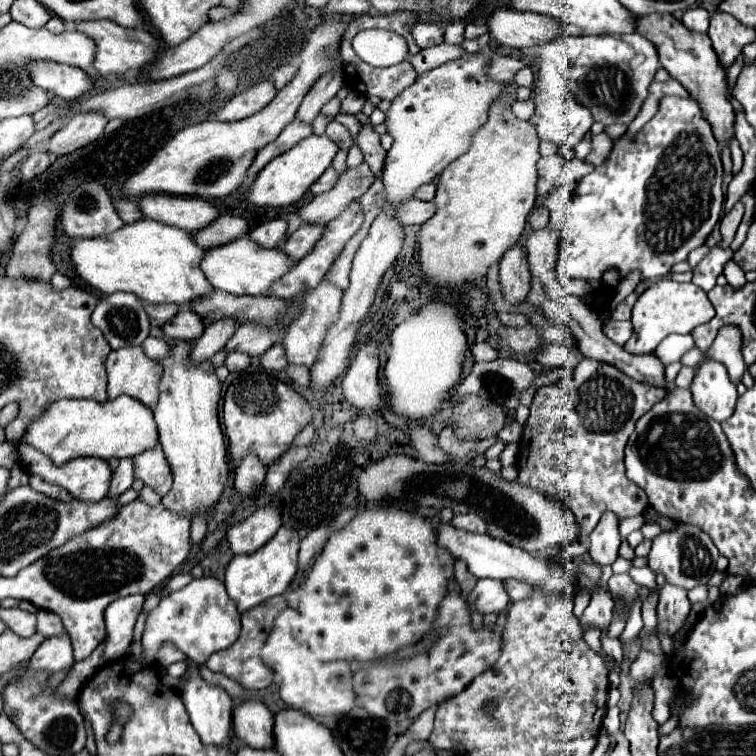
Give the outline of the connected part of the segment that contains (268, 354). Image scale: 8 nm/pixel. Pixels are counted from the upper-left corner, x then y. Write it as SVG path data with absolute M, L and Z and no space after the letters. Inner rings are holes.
M275 343L273 347L269 347L263 355L261 355L261 365L267 371L283 371L287 367L287 359L285 359L285 349L281 343Z

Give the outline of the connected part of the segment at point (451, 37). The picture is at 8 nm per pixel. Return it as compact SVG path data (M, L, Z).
M449 21L449 25L445 25L445 43L463 43L463 31L465 31L465 21Z

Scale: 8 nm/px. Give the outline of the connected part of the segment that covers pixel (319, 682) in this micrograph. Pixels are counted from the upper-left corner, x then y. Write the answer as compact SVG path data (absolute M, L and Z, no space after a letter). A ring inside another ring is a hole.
M301 585L291 591L297 592L297 606L288 606L287 609L283 609L277 617L275 617L275 625L273 625L273 631L269 633L267 637L267 643L263 645L261 649L261 659L263 663L275 673L275 681L277 681L277 687L279 687L279 697L283 699L285 705L289 705L291 709L297 709L297 711L303 711L305 715L335 715L335 713L347 713L353 709L355 705L355 695L353 695L353 687L351 687L351 679L353 679L353 673L351 673L351 665L345 663L345 661L325 661L319 653L311 651L305 637L303 637L303 619L299 615L299 589Z

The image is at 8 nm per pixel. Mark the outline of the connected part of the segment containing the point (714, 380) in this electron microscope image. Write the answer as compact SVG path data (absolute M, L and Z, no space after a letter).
M707 361L697 369L691 393L697 407L719 423L735 413L739 399L735 383L731 383L725 365L719 361Z

